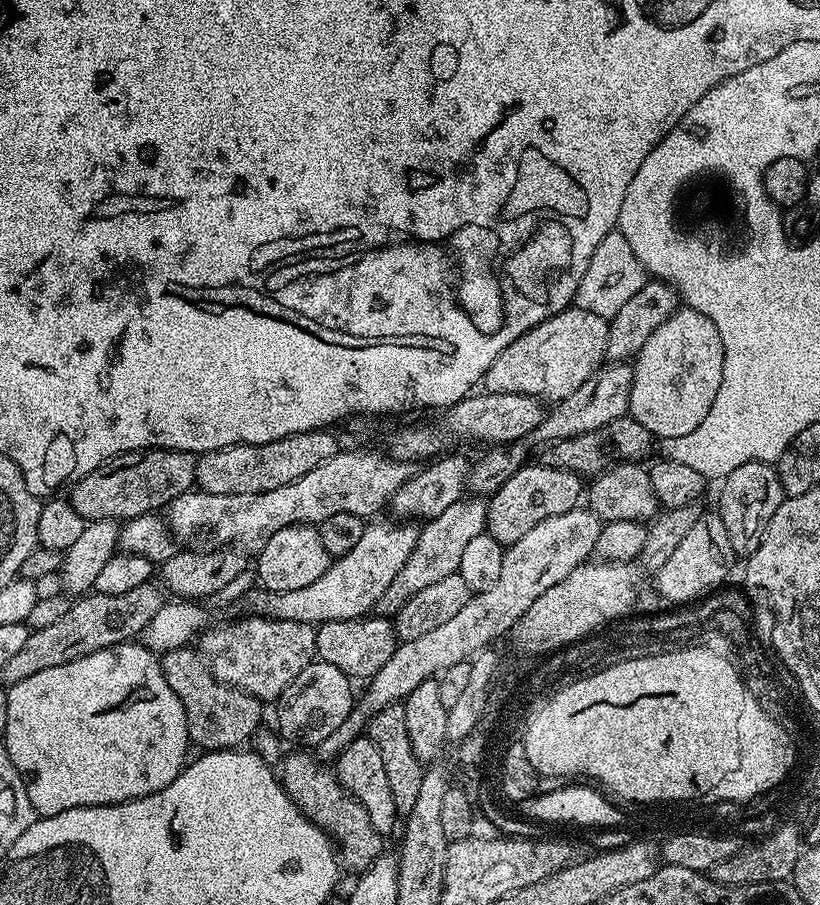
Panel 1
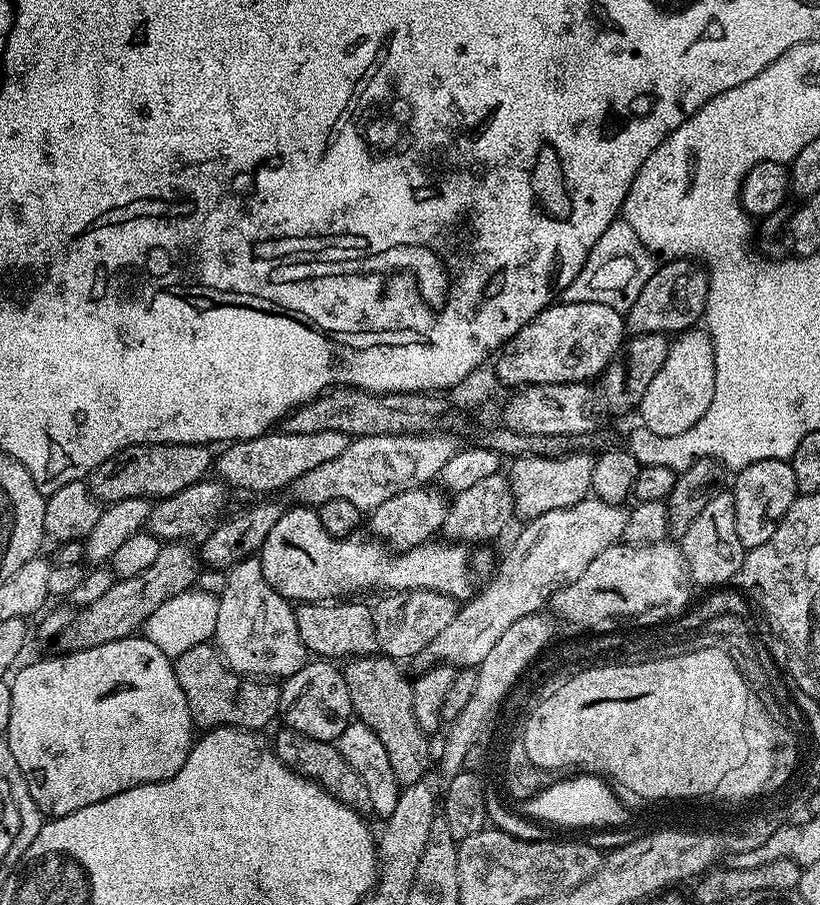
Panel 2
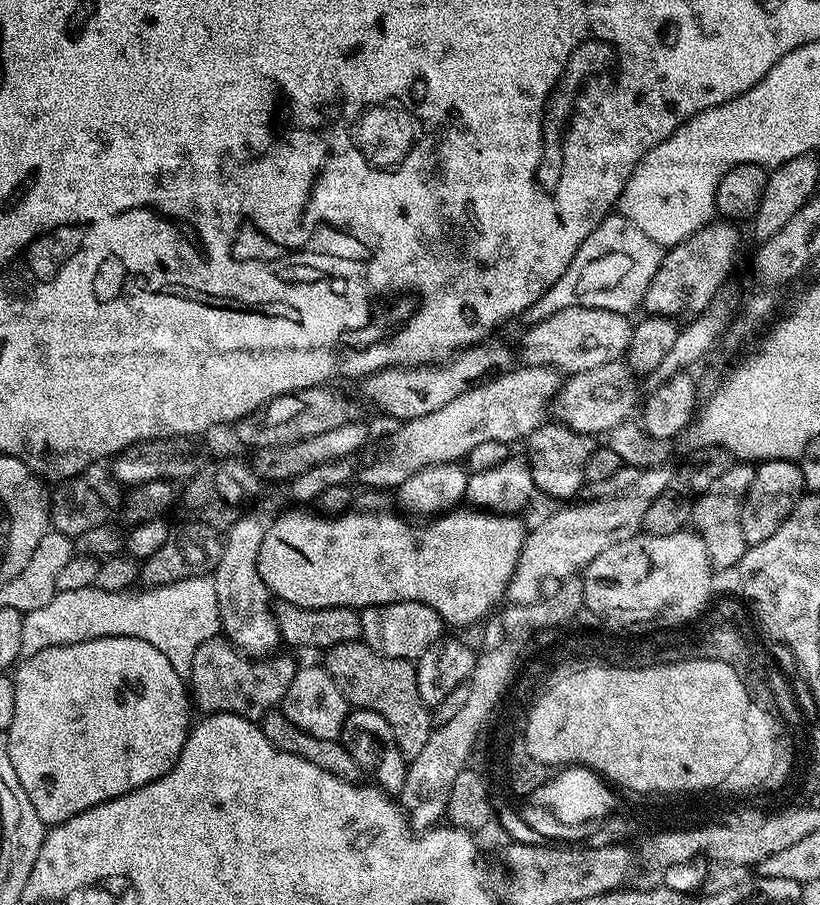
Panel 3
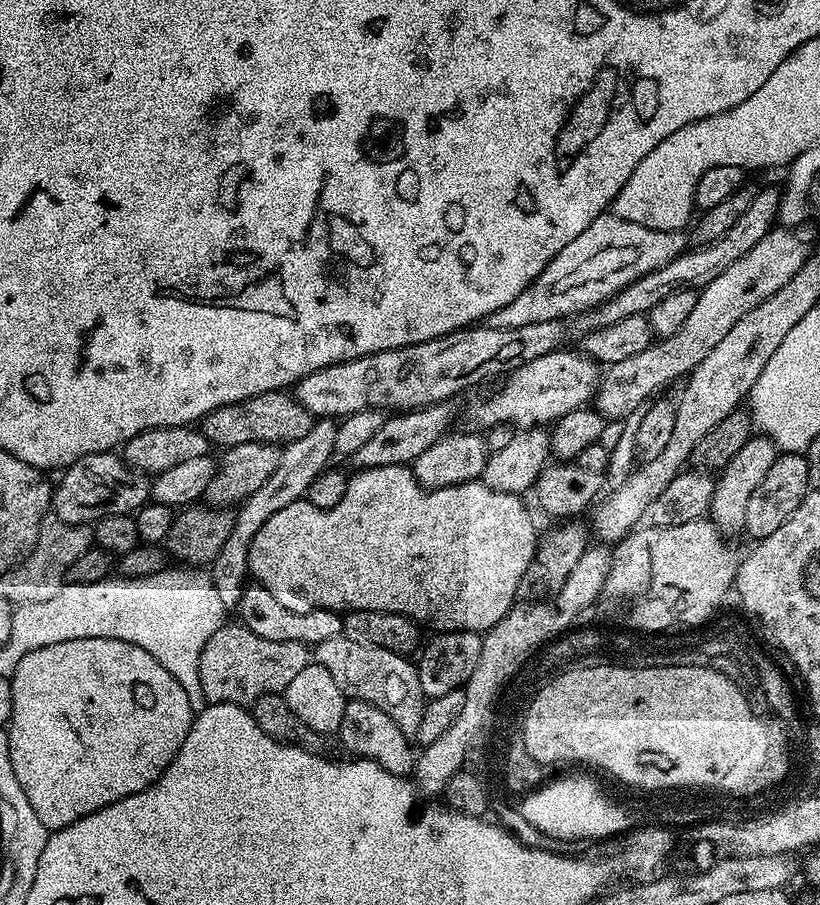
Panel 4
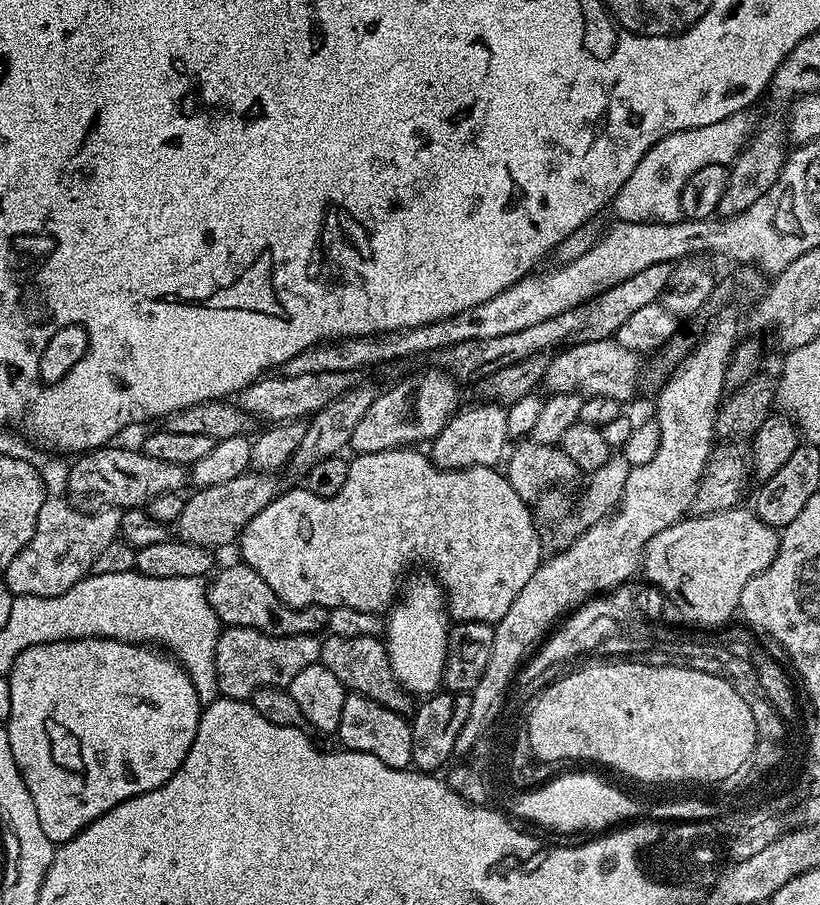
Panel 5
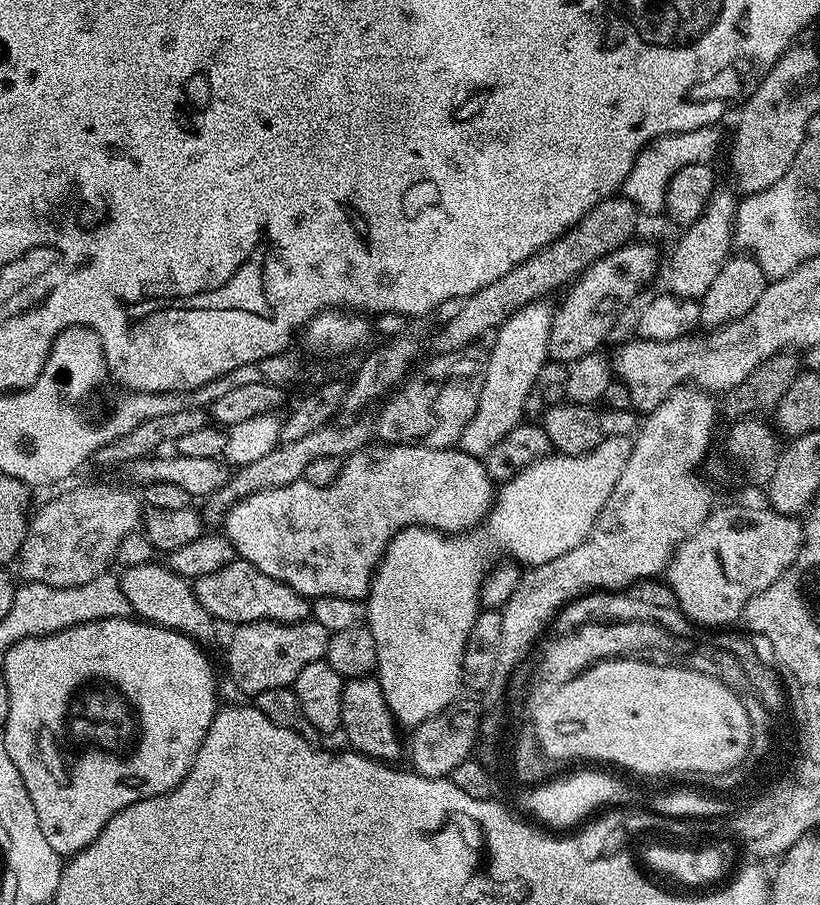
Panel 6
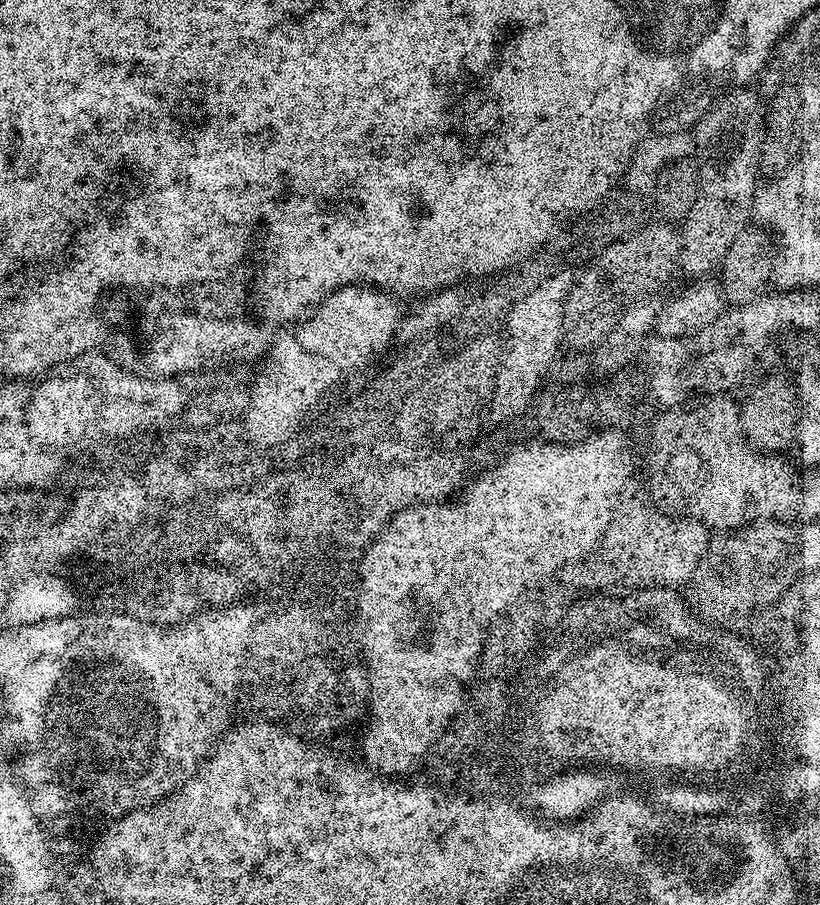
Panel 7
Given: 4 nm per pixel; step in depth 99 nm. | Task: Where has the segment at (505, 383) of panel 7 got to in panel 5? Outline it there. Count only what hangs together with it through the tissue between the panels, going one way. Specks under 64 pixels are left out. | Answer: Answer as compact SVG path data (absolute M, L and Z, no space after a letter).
M479 402L473 408L461 407L456 415L448 420L446 426L430 442L430 458L439 468L446 470L462 470L474 466L496 468L505 459L509 447L506 430L507 407L491 402Z

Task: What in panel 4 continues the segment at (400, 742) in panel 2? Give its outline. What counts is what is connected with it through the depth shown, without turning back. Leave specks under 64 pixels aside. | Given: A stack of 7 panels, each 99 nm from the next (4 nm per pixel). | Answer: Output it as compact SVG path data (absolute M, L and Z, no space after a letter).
M341 634L338 638L330 638L329 641L315 645L312 656L315 663L326 666L330 671L345 699L366 701L378 706L384 713L390 714L404 736L416 736L428 697L422 690L416 664L408 661L403 653L354 642Z

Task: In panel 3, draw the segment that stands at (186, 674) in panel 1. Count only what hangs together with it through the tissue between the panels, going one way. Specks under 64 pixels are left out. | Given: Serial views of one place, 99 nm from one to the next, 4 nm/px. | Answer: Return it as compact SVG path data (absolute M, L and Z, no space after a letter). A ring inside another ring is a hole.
M223 635L211 636L194 654L194 666L186 677L190 685L190 700L201 708L201 713L225 712L259 722L268 712L273 711L283 701L298 661L292 656L276 654L267 662L260 658L244 655ZM269 663L269 664L268 664Z

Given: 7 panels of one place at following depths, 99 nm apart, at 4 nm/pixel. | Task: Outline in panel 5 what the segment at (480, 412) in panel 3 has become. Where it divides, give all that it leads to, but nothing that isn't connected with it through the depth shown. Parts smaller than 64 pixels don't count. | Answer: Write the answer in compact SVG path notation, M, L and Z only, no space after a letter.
M616 339L595 340L585 344L573 344L553 355L542 381L549 393L574 392L589 396L605 396L621 402L627 402L636 392L636 383L640 380L641 357L626 350Z

